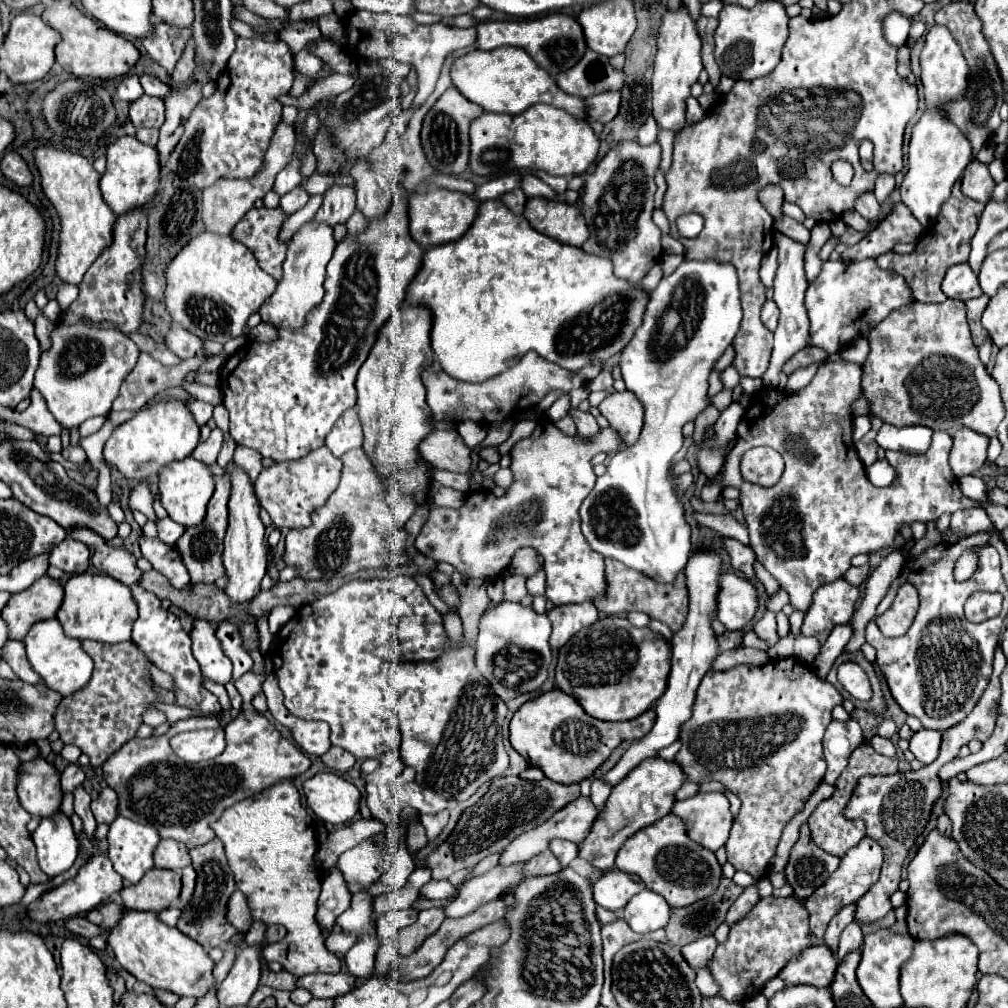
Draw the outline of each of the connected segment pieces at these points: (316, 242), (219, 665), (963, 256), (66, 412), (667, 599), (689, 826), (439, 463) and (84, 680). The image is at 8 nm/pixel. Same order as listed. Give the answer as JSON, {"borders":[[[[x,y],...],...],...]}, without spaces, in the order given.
{"borders":[[[[310,220],[304,222],[298,232],[288,240],[288,252],[286,260],[282,264],[282,280],[278,282],[278,288],[274,294],[262,304],[260,314],[262,320],[270,322],[274,328],[284,326],[284,328],[300,328],[302,320],[306,318],[306,312],[310,308],[318,306],[324,298],[324,274],[326,274],[326,264],[332,258],[332,252],[336,248],[336,240],[332,236],[332,226]]],[[[196,620],[192,630],[190,630],[190,640],[192,640],[192,654],[194,658],[198,660],[200,668],[202,668],[202,674],[218,684],[226,684],[230,678],[232,678],[232,662],[230,658],[224,654],[222,646],[220,646],[220,640],[216,638],[216,628],[210,620]]],[[[956,182],[952,188],[950,200],[942,206],[938,220],[920,238],[920,242],[916,244],[916,250],[912,254],[906,254],[906,256],[900,256],[894,252],[882,254],[876,258],[878,268],[902,274],[906,284],[910,284],[914,300],[918,300],[918,302],[942,302],[942,300],[946,300],[944,292],[940,290],[942,276],[946,274],[946,270],[952,264],[968,262],[970,240],[978,228],[978,216],[982,214],[982,208],[984,208],[984,204],[978,204],[978,202],[970,200],[968,196],[964,196],[960,192],[960,182]]],[[[86,324],[56,328],[52,332],[52,348],[40,356],[34,386],[62,426],[80,426],[88,418],[106,416],[110,412],[120,384],[136,366],[138,354],[138,346],[118,330],[94,330]]],[[[606,558],[606,592],[602,598],[594,600],[594,606],[604,614],[624,614],[634,610],[646,612],[652,618],[658,618],[660,622],[668,624],[672,632],[678,632],[686,622],[688,614],[688,588],[686,588],[684,570],[678,572],[672,584],[660,584],[634,568],[626,568],[622,562],[614,558]]],[[[698,792],[692,798],[678,800],[672,814],[682,818],[686,832],[694,842],[712,848],[714,852],[726,844],[734,820],[730,802],[722,792]]],[[[432,430],[420,442],[420,456],[434,468],[472,476],[470,448],[456,430]]],[[[56,618],[34,624],[32,630],[26,634],[24,644],[26,644],[26,656],[28,656],[30,666],[34,668],[34,672],[38,672],[38,676],[44,680],[44,684],[50,690],[60,692],[62,696],[70,696],[82,690],[90,682],[92,668],[94,668],[92,658],[82,650],[80,640],[68,638],[62,632],[62,626],[58,624]]]]}

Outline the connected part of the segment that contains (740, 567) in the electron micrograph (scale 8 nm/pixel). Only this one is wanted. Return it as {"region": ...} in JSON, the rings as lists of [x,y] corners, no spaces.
{"region":[[[726,538],[724,544],[722,544],[722,548],[724,548],[724,552],[728,554],[730,566],[732,566],[734,570],[742,572],[746,578],[754,578],[754,568],[752,568],[754,552],[752,552],[748,546],[740,544],[740,542],[734,540],[734,538]]]}

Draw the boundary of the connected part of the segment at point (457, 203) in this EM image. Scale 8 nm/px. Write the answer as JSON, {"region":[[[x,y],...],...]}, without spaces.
{"region":[[[434,190],[426,194],[412,194],[408,198],[408,206],[410,206],[410,212],[408,212],[410,234],[424,250],[462,238],[466,230],[470,228],[470,224],[474,222],[474,216],[478,214],[478,202],[474,202],[472,196],[464,192],[452,192],[452,190]]]}

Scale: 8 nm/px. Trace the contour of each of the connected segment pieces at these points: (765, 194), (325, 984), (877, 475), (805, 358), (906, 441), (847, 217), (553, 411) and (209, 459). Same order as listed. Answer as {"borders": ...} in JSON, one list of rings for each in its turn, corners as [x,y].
{"borders":[[[[768,185],[758,194],[759,200],[776,219],[783,216],[782,202],[784,201],[783,191],[778,185]]],[[[314,972],[298,978],[296,984],[300,988],[306,988],[314,998],[338,998],[352,990],[354,976],[346,972],[338,972],[338,974]]],[[[878,460],[878,462],[874,462],[872,466],[866,468],[866,474],[868,474],[868,480],[870,480],[874,486],[880,486],[880,488],[890,486],[890,484],[894,482],[894,476],[896,476],[896,472],[894,472],[894,468],[890,468],[888,460]]],[[[804,348],[804,350],[800,350],[794,358],[790,358],[784,364],[784,374],[790,376],[798,368],[806,368],[806,366],[812,366],[812,364],[820,364],[820,362],[824,362],[828,358],[830,358],[830,354],[824,352],[824,350],[820,350],[820,348]]],[[[882,424],[876,442],[884,450],[902,450],[910,454],[924,454],[930,448],[932,430],[930,428],[894,428],[892,424]]],[[[848,210],[848,212],[844,212],[842,220],[846,222],[846,226],[852,226],[854,230],[860,230],[860,232],[868,230],[868,220],[864,220],[856,210]]],[[[563,395],[556,400],[545,412],[547,418],[551,418],[553,422],[557,422],[568,414],[570,408],[569,395]]],[[[214,428],[212,434],[206,440],[202,440],[198,444],[198,448],[194,448],[192,456],[196,460],[204,460],[204,464],[214,464],[220,448],[222,448],[222,430],[220,428]]]]}

